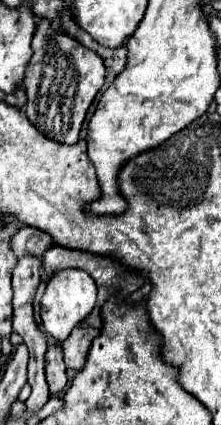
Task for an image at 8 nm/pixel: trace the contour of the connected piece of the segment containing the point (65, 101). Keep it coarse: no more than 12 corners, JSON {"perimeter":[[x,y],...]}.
{"perimeter":[[37,28],[27,118],[75,144],[105,64],[69,36]]}

